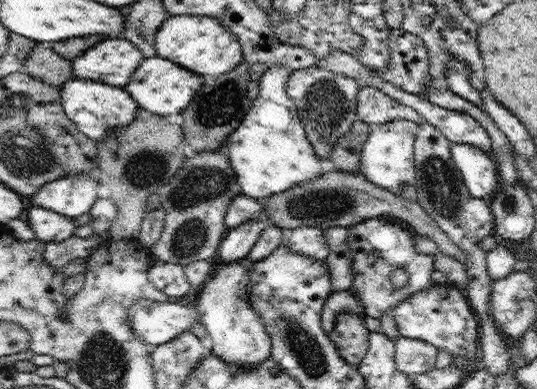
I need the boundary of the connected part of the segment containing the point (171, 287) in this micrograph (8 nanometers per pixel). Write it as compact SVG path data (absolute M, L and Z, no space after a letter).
M156 259L148 270L148 279L170 299L185 300L190 295L191 285L182 266Z

